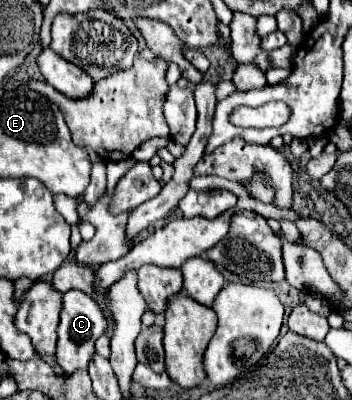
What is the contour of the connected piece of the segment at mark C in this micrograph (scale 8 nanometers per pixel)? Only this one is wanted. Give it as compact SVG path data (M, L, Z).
M75 289L63 295L63 311L57 329L57 353L55 353L57 363L63 369L63 377L69 377L79 369L87 369L91 357L95 355L95 341L105 333L107 317L91 297L85 297L85 293Z

